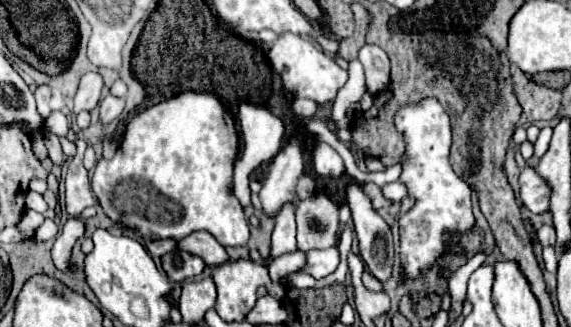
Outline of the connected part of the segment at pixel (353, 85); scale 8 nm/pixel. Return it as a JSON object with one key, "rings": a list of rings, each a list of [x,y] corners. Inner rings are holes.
{"rings":[[[349,61],[349,81],[339,89],[331,109],[331,117],[335,119],[337,127],[349,127],[349,119],[345,111],[349,109],[349,105],[359,103],[365,91],[367,91],[367,85],[365,85],[363,65],[359,61]]]}

